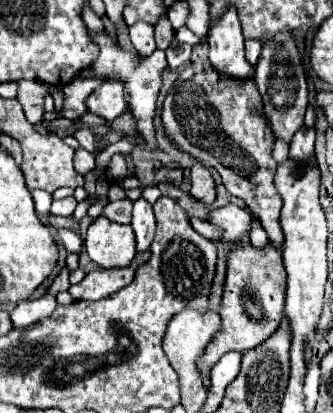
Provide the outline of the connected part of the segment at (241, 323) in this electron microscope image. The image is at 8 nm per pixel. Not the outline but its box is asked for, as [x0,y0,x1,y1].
[196,244,286,388]

